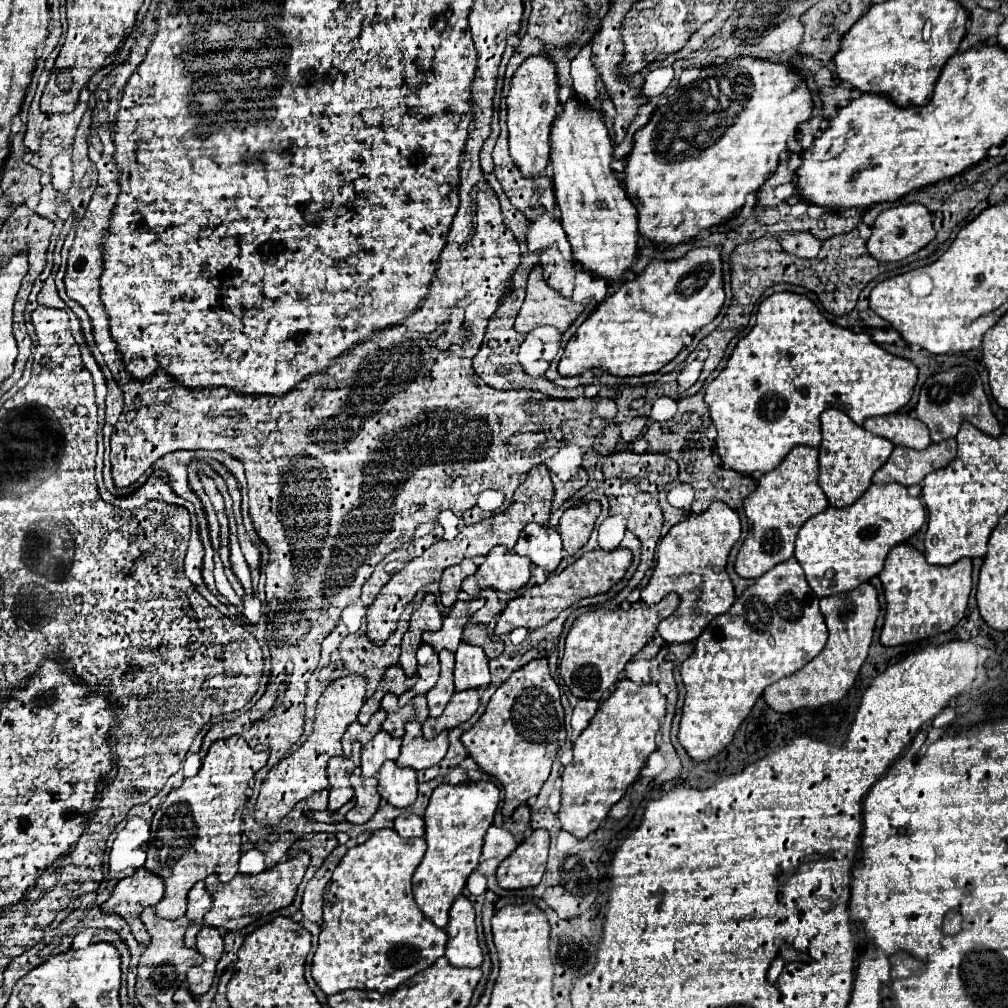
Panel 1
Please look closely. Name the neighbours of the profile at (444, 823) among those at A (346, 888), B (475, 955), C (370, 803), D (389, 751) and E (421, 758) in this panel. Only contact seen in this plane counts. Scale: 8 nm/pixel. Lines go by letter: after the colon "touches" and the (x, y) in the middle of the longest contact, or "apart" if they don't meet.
A: touches (413, 894)
B: touches (450, 909)
C: apart
D: apart
E: apart

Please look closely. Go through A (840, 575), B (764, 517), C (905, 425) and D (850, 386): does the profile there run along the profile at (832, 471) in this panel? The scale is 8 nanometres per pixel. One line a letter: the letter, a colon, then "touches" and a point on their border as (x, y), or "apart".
A: touches (853, 502)
B: touches (818, 477)
C: touches (878, 435)
D: touches (840, 410)

